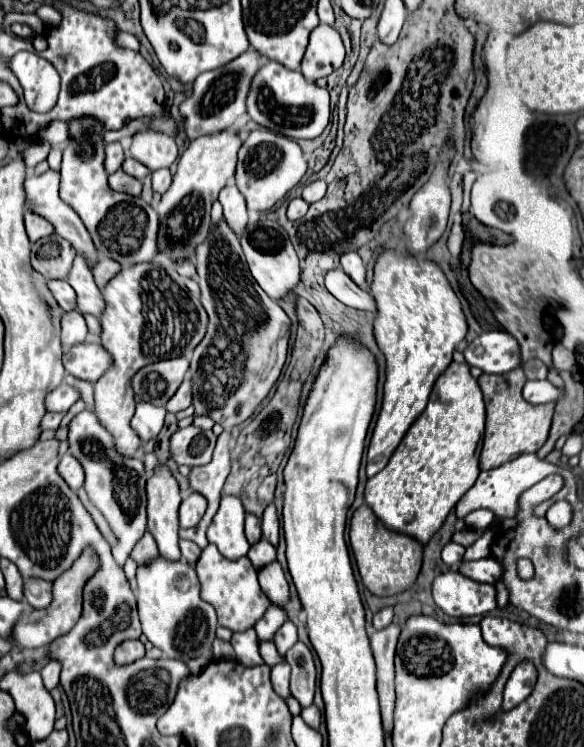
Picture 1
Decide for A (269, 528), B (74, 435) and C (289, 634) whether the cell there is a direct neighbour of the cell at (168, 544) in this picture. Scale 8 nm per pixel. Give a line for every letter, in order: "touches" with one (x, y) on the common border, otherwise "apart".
A: apart
B: touches (146, 503)
C: apart

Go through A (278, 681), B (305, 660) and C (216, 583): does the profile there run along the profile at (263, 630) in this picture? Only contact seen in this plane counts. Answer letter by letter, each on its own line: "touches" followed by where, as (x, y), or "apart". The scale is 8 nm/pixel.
A: apart
B: apart
C: touches (262, 615)

